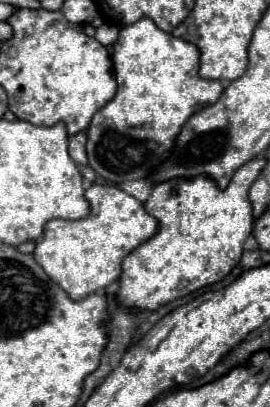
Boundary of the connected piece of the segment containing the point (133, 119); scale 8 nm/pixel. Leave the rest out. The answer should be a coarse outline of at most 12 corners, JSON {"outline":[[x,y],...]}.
{"outline":[[151,19],[113,43],[117,93],[87,129],[113,183],[145,179],[219,99],[195,45]]}

